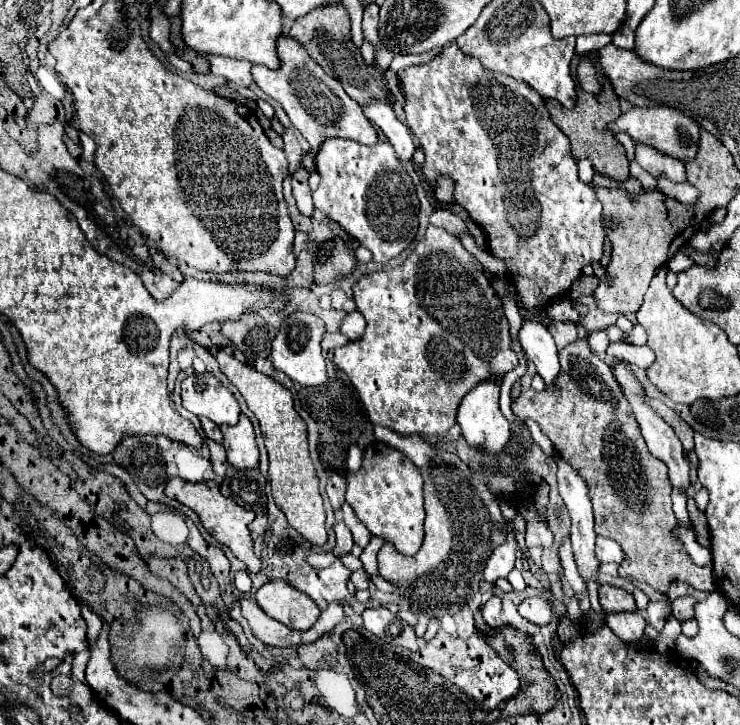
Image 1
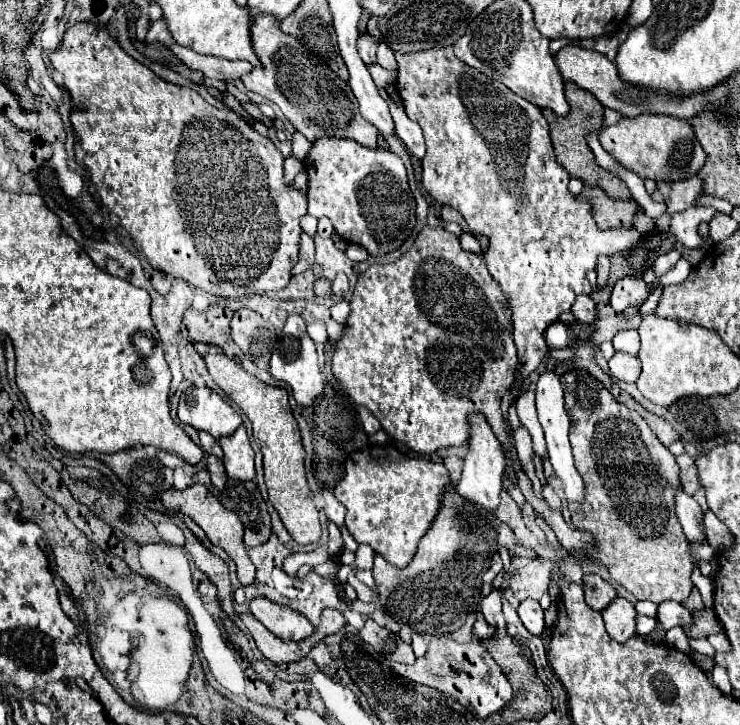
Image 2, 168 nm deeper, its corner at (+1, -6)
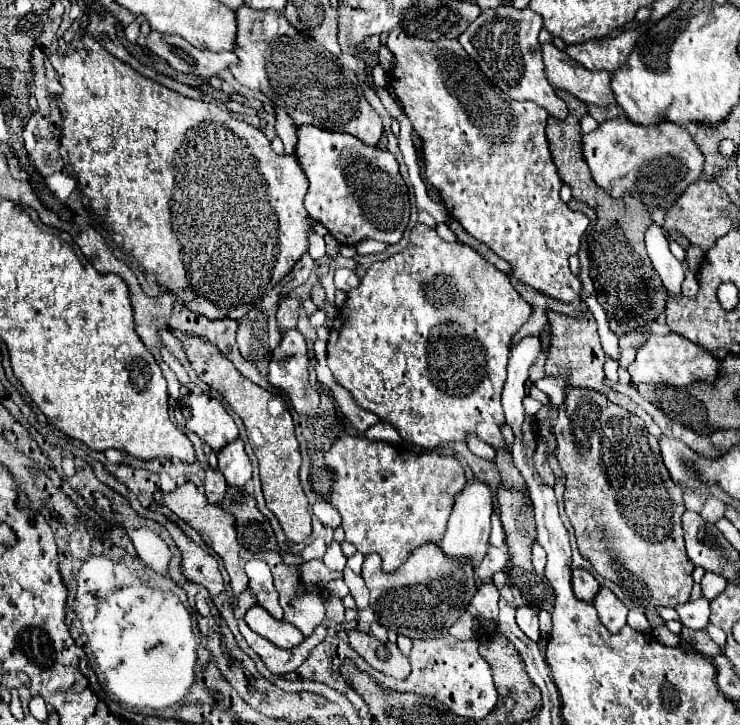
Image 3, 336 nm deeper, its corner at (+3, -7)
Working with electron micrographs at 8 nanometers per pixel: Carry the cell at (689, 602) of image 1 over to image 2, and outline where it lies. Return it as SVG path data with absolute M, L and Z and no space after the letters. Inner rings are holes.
M711 609L695 611L695 617L697 617L695 619L695 625L685 629L687 637L699 639L699 637L707 637L707 635L713 635L713 633L721 633L723 631L723 627L719 625L719 621L715 619L715 613Z

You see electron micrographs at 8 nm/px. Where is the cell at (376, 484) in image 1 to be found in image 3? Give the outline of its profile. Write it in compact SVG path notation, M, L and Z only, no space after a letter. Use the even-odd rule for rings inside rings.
M341 434L325 452L325 464L333 470L329 502L343 516L341 526L347 542L351 542L361 554L377 552L383 558L385 572L399 568L417 546L439 542L443 538L447 518L453 508L453 496L467 484L463 466L453 456L441 456L437 452L403 454L391 444L369 442L367 438L353 438L349 434Z

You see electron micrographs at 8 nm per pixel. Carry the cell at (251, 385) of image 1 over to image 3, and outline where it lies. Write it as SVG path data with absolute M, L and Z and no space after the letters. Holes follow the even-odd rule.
M185 334L181 338L187 358L193 364L199 378L215 388L235 410L237 416L241 416L249 442L257 454L259 460L259 472L261 472L261 486L267 500L267 508L277 516L287 540L291 542L303 542L311 534L311 514L307 510L307 496L299 482L299 466L301 466L301 454L299 454L299 442L293 434L293 420L286 404L278 395L267 392L265 388L253 384L245 376L239 374L239 370L233 366L231 360L227 360L217 346L209 344L203 338Z

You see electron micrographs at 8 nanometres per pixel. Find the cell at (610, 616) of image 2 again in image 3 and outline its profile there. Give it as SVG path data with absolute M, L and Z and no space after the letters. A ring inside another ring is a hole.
M609 588L599 590L599 594L593 600L593 606L599 612L599 618L601 618L603 626L609 632L617 634L627 624L627 612L629 610L625 608L625 604Z

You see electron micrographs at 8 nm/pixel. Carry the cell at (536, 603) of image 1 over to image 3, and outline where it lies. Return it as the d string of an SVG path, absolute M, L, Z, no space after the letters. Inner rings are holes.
M521 606L517 608L517 624L519 628L533 640L539 640L539 618L537 618L537 610L529 608L529 606Z

